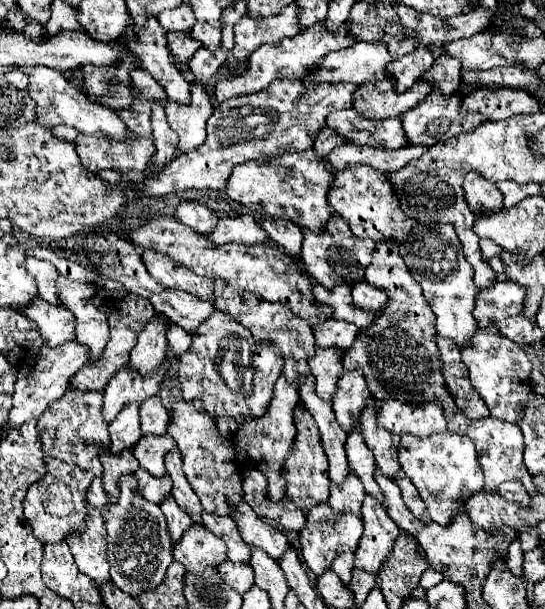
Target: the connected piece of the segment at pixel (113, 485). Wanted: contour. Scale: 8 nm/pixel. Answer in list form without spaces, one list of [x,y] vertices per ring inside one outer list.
[[[124,451],[122,455],[114,457],[112,453],[102,453],[102,465],[104,465],[104,491],[108,495],[108,501],[116,501],[120,491],[120,477],[134,473],[140,463],[136,457],[132,457],[132,451]]]

